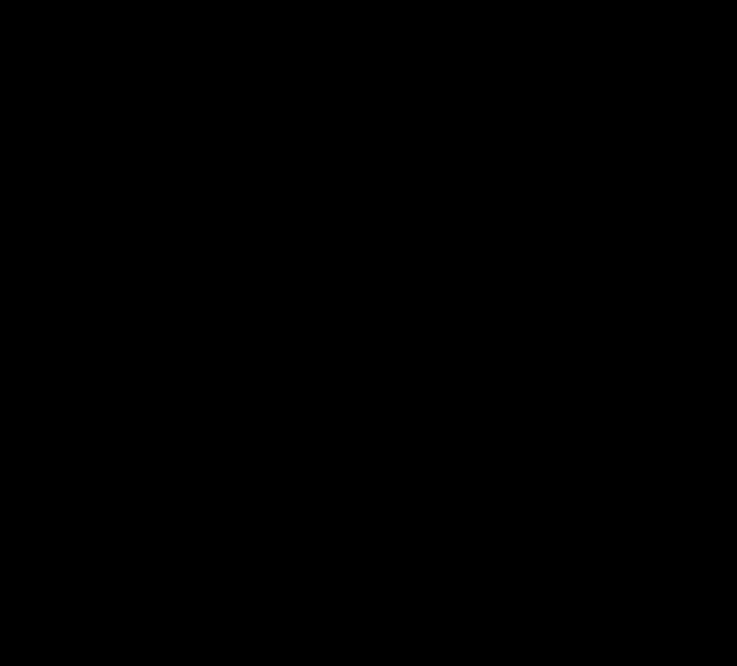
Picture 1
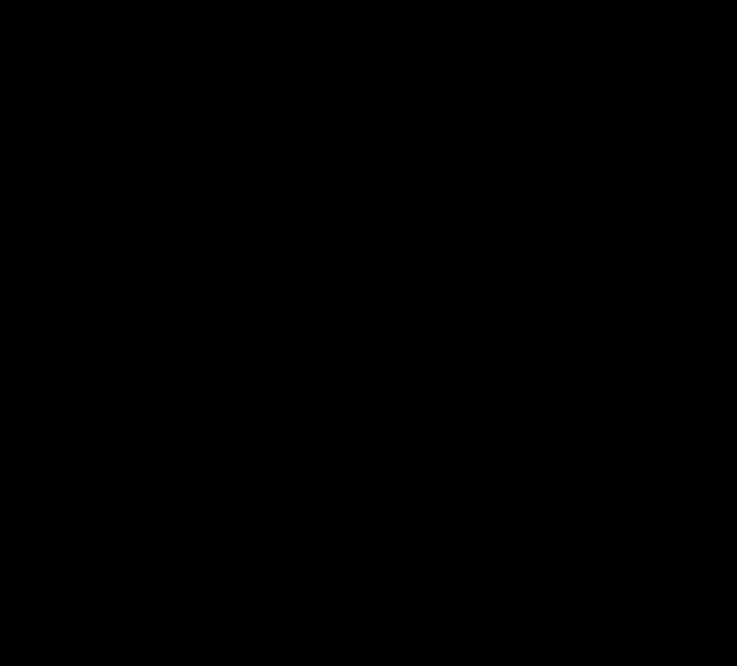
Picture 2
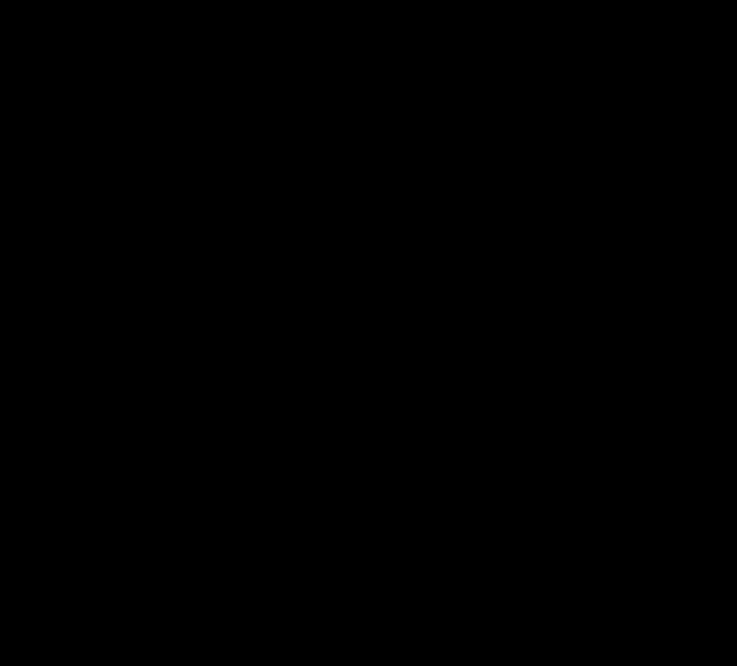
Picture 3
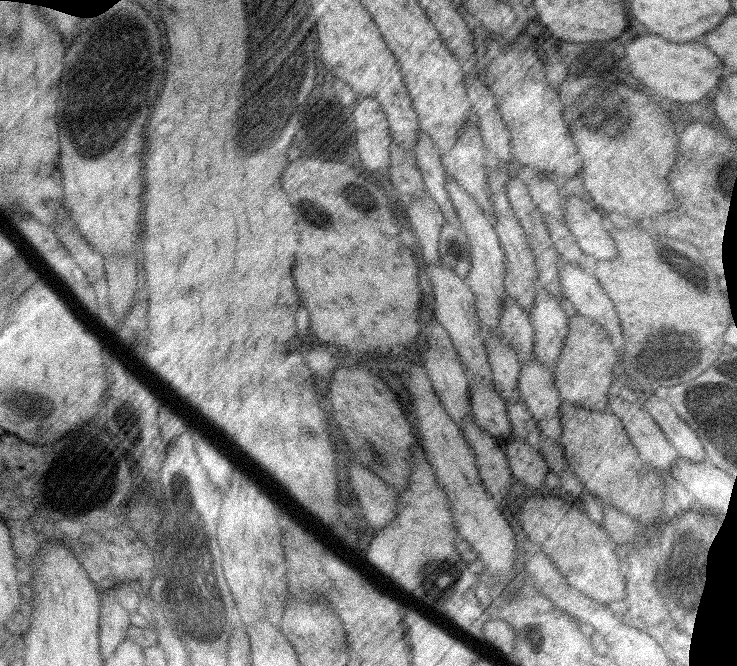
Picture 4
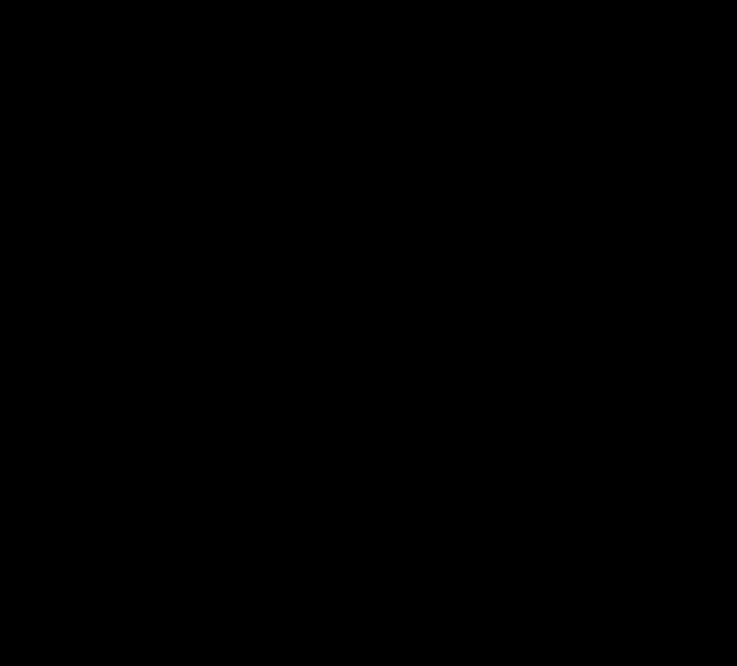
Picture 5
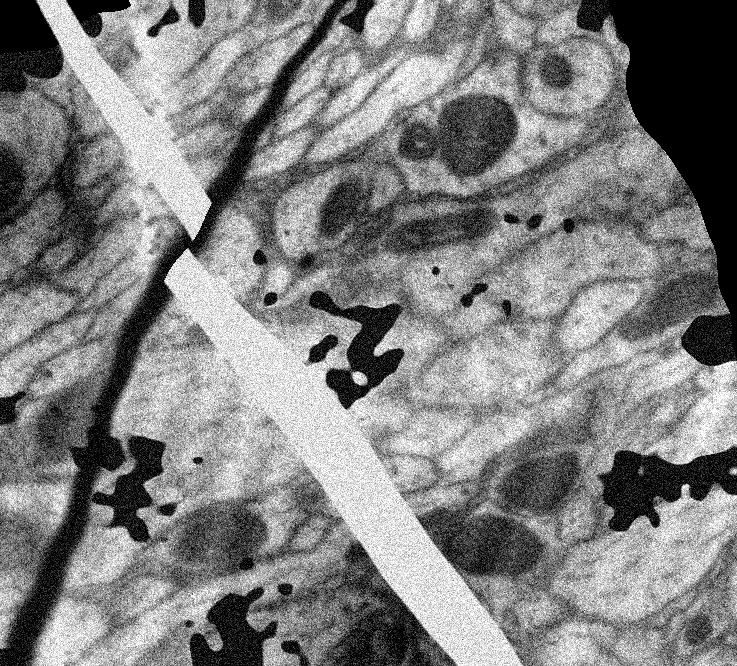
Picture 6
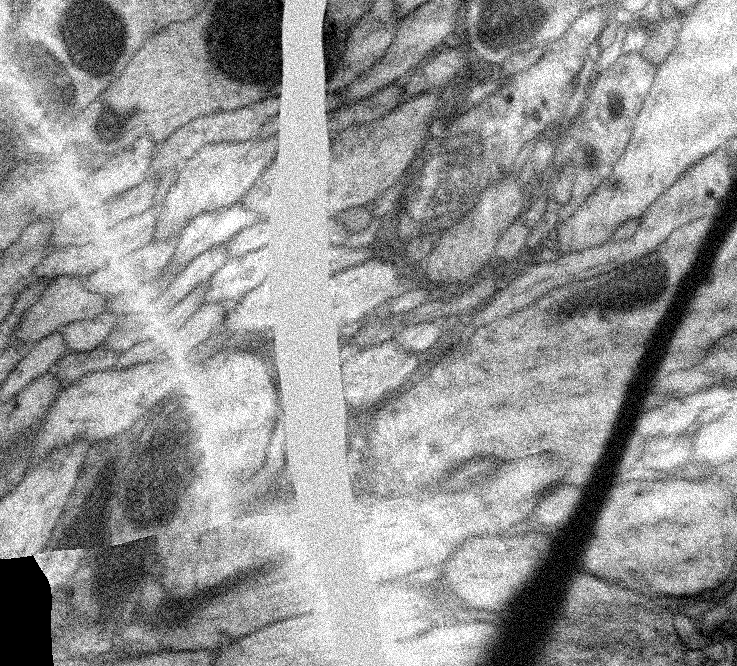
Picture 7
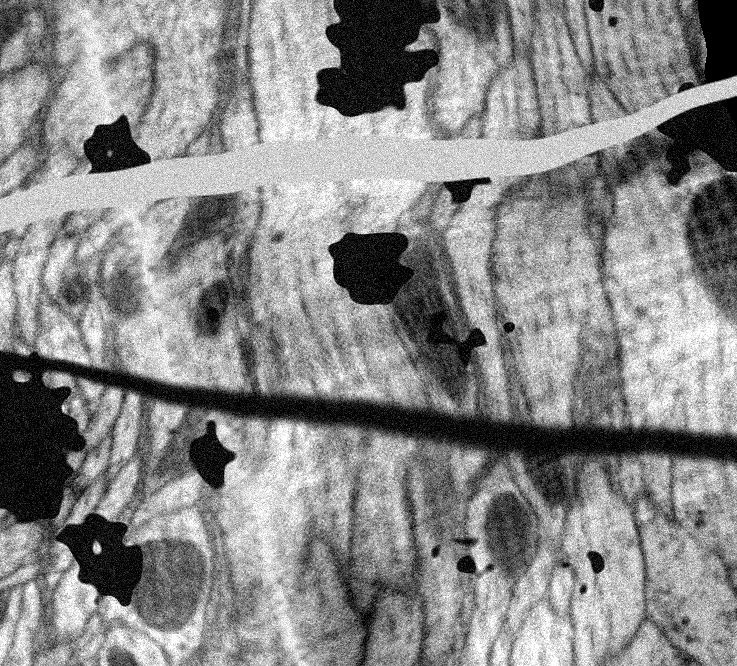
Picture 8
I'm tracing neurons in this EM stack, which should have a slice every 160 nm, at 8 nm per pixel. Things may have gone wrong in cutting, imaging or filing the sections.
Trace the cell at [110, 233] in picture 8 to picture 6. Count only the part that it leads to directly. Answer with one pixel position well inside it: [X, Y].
[113, 316]

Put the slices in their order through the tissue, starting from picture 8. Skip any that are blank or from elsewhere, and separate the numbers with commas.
8, 6, 4, 7

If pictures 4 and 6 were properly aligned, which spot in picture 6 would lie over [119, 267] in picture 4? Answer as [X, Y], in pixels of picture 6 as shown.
[158, 588]

